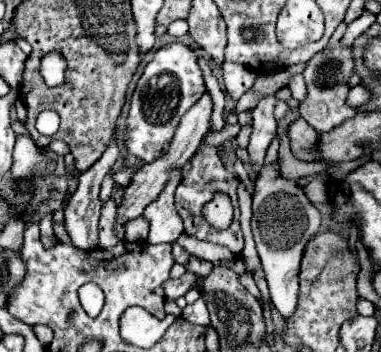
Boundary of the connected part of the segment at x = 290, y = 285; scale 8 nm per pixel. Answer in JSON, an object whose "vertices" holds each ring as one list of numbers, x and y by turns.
{"vertices":[[279,164,263,166,255,180,253,194,253,238,257,244,259,258,263,262,265,278,271,292,271,302,285,320,291,320,297,308,297,290,299,290,299,262,305,244,315,236,321,224,319,210,307,200,303,190,291,182,283,180,279,174]]}

